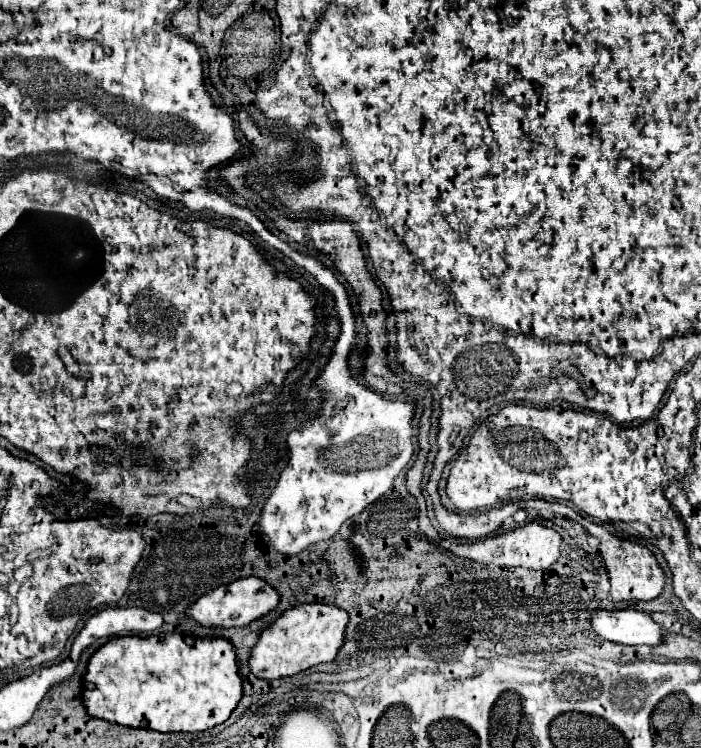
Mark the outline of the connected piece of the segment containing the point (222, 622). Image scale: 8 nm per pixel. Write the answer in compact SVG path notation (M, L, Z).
M242 578L238 582L220 586L218 590L212 590L210 594L202 596L190 610L186 612L196 622L200 622L206 628L232 628L232 626L246 626L262 616L266 616L270 610L274 610L280 602L280 594L262 578Z

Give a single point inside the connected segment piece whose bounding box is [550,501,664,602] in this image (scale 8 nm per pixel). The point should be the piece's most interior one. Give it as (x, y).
(634, 574)

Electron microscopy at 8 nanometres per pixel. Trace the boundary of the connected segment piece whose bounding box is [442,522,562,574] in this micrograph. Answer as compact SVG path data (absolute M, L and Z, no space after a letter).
M532 522L502 536L468 544L456 544L448 538L442 538L442 546L446 546L450 554L458 554L458 558L470 558L470 562L478 562L478 566L510 566L510 570L518 570L518 574L554 574L554 566L560 558L562 538L556 530Z

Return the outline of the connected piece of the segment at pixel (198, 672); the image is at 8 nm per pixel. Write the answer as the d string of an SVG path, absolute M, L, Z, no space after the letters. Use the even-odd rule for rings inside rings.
M186 634L108 640L88 662L84 706L90 716L156 732L202 732L228 720L244 694L236 648L226 638Z

